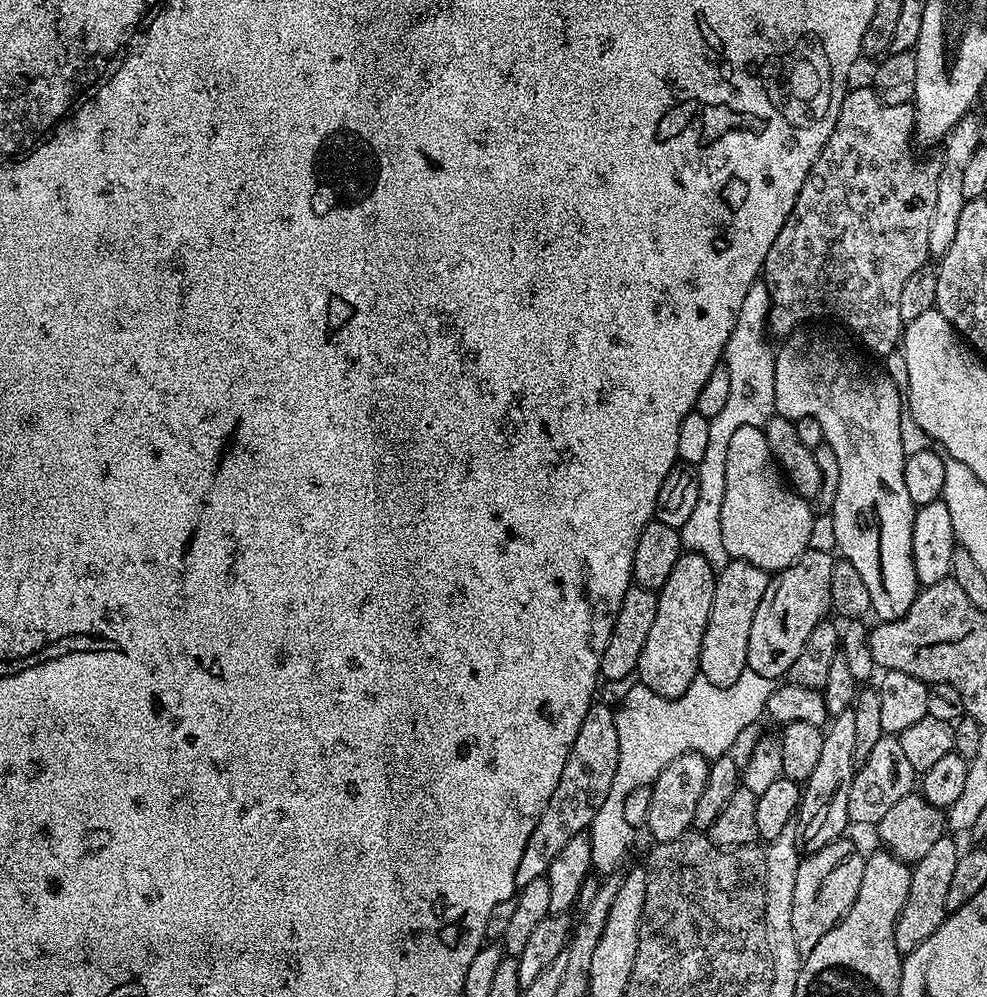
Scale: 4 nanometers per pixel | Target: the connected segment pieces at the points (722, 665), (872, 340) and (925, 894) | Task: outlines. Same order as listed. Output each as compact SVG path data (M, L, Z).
M729 559L725 568L719 569L714 590L714 602L710 606L710 618L706 634L702 634L699 675L719 688L730 686L738 680L748 666L746 646L750 642L750 626L754 623L754 613L758 602L766 594L769 573L763 572L745 560Z
M864 86L864 88L853 87L851 91L847 93L842 102L842 106L838 110L838 122L834 126L834 130L830 134L830 138L826 142L826 146L822 150L822 154L818 154L818 158L814 162L814 166L810 166L810 174L806 174L806 182L802 182L802 190L798 194L798 198L794 202L794 210L786 218L786 222L782 226L782 230L778 230L778 238L774 238L774 246L770 246L770 254L766 254L764 259L764 267L762 269L762 282L768 288L768 297L770 298L770 310L768 311L768 331L773 337L780 336L779 338L787 338L792 335L793 331L799 329L807 320L816 320L819 316L833 316L836 320L841 320L874 355L879 358L885 358L892 352L897 351L898 345L902 340L902 329L906 323L902 317L898 314L898 297L902 294L902 286L908 279L910 274L914 274L914 270L925 267L929 263L930 257L928 254L928 247L930 246L930 221L934 215L934 205L938 195L938 174L940 173L940 161L939 159L932 158L932 160L919 160L916 157L916 152L912 149L914 145L914 133L916 130L916 110L912 104L903 104L902 106L886 106L877 98L875 92L871 87Z
M948 834L940 836L938 842L930 846L930 851L911 865L910 890L906 894L906 902L894 926L894 946L898 946L902 954L918 950L918 946L922 946L922 942L926 942L926 938L930 938L930 934L934 934L934 930L942 926L942 922L949 914L946 893L954 875L954 866L958 866L960 857L958 847L956 848L955 842L951 839L955 840Z

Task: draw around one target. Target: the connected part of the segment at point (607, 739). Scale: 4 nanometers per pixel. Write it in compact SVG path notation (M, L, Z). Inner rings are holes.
M594 702L590 710L586 710L586 718L582 718L574 746L570 746L566 766L562 766L562 778L558 778L558 786L554 786L554 794L550 794L550 802L546 810L542 810L542 818L538 818L538 826L534 826L534 834L530 834L530 842L526 842L526 850L522 850L522 862L518 862L516 875L517 889L527 886L533 878L547 876L550 862L558 858L562 846L566 846L570 838L587 833L588 827L598 820L614 782L614 770L618 770L616 713L611 707Z

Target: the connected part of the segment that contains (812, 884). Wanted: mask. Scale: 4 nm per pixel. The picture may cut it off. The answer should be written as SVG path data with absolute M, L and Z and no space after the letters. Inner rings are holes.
M841 838L822 846L822 850L809 852L798 866L798 878L794 882L794 942L798 942L801 954L807 954L844 920L844 915L858 898L858 886L862 886L862 870L865 853L856 849L849 838Z

